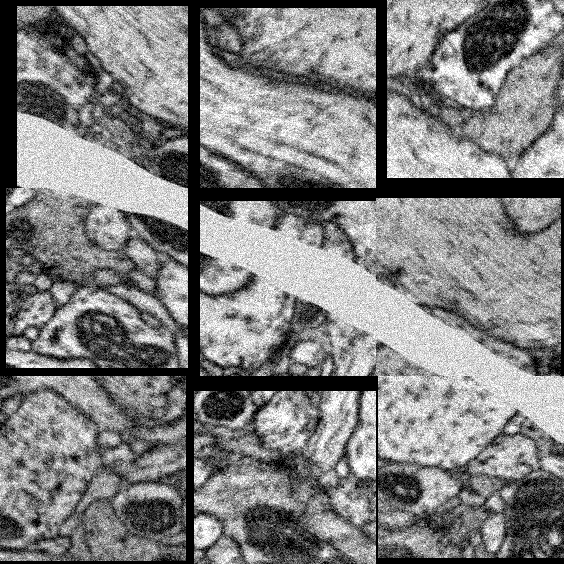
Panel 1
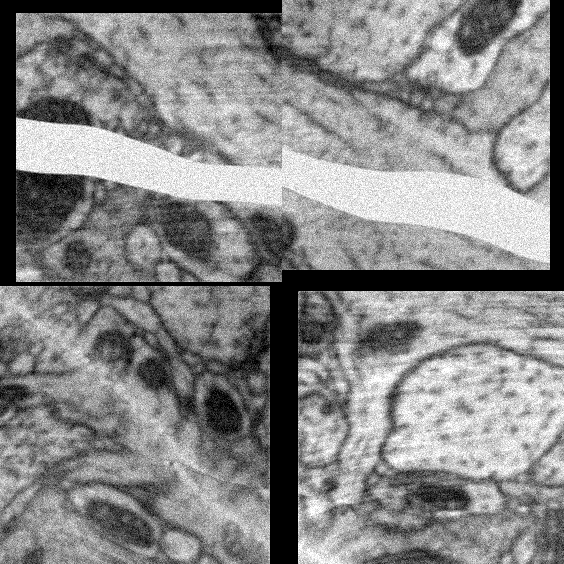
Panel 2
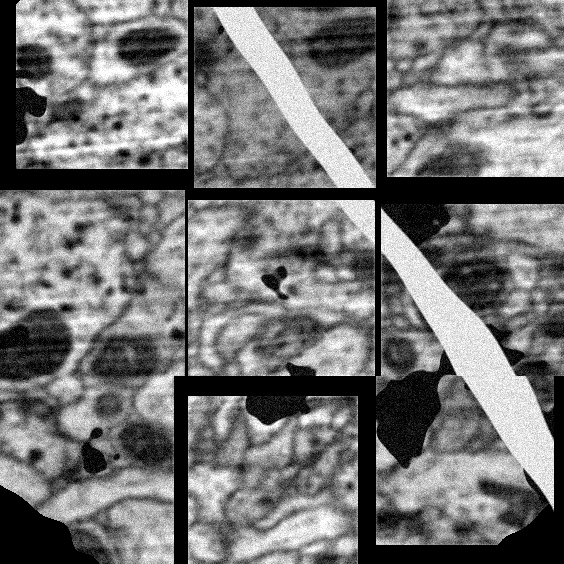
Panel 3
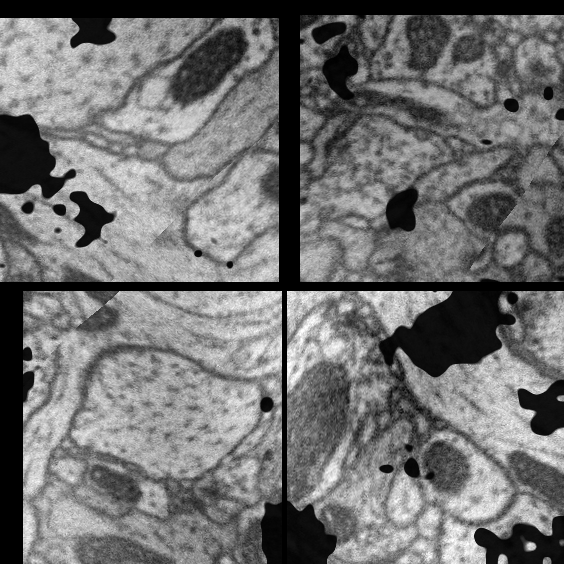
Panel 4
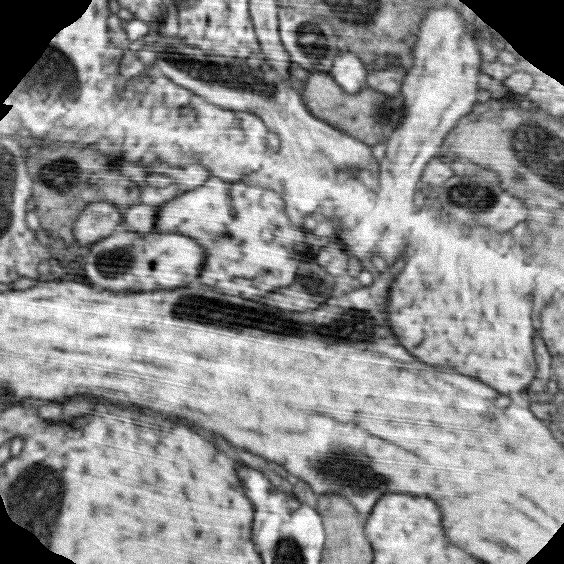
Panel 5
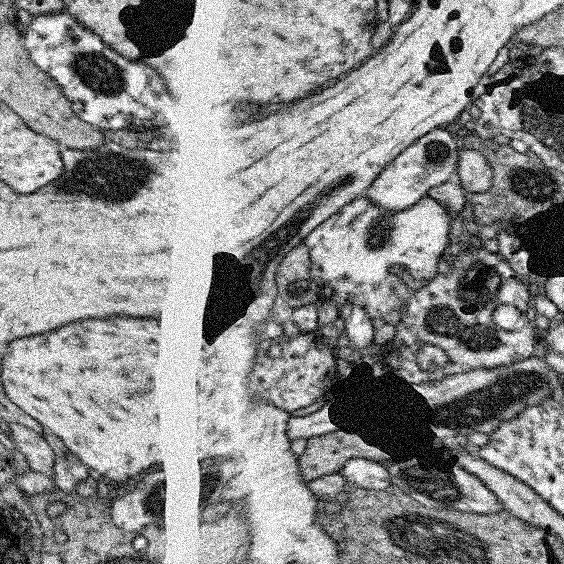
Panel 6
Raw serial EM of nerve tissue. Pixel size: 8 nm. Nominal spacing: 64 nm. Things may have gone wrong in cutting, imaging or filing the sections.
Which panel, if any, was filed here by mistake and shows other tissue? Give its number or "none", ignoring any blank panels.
3

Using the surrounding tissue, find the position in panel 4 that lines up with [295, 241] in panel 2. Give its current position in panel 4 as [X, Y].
[19, 223]

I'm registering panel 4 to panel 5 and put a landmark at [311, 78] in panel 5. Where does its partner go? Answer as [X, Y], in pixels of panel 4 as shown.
[515, 177]

